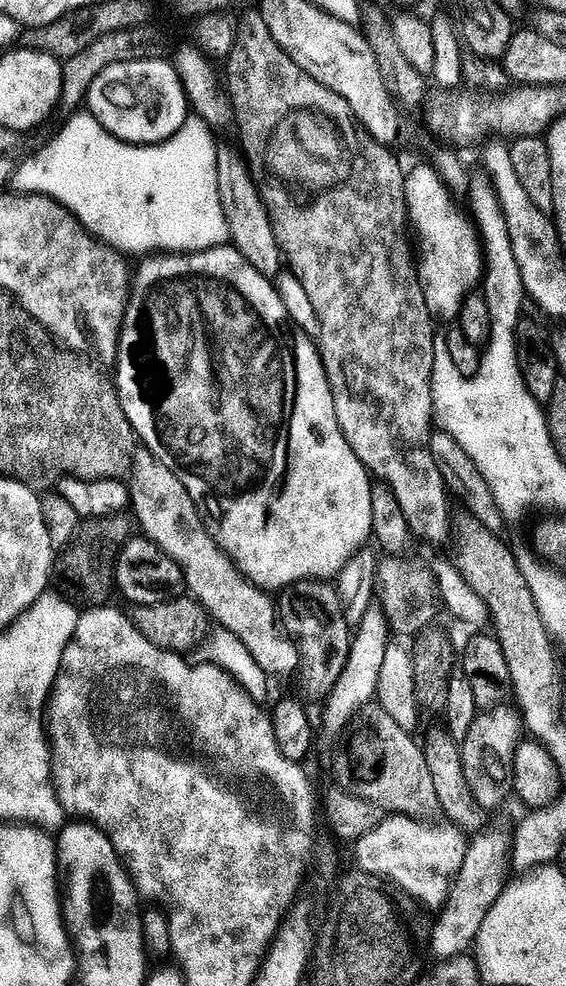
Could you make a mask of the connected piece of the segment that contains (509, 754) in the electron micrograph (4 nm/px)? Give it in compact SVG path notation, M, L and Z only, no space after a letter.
M498 707L490 713L477 715L471 730L469 730L461 745L464 756L462 774L465 778L465 783L473 794L475 803L479 807L482 805L486 808L498 808L514 792L512 781L516 770L516 752L524 738L524 721L521 713L517 709L513 708L512 710L511 708L513 707Z

